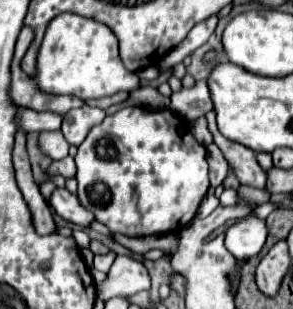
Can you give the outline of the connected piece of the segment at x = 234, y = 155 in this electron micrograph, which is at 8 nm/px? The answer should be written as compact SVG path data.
M209 111L205 113L205 119L209 123L209 131L213 135L213 141L215 145L221 149L223 157L227 159L227 163L231 165L233 173L237 175L237 179L241 181L241 185L251 185L251 187L257 187L257 189L263 189L265 187L265 179L267 179L267 173L259 167L257 159L255 159L255 153L239 143L231 143L227 137L223 137L217 129L217 123L215 123L215 113Z

